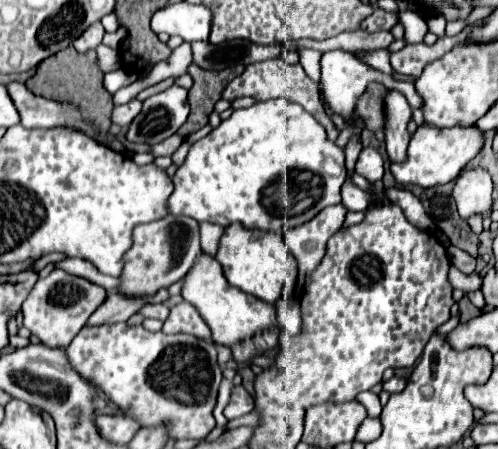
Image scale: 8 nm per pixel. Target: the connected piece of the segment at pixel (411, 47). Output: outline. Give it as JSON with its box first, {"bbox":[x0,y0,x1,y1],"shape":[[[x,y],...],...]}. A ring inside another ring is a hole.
{"bbox":[390,26,482,78],"shape":[[[466,26],[458,36],[442,36],[438,38],[438,42],[434,46],[426,46],[426,44],[408,44],[406,48],[402,48],[400,52],[394,52],[390,62],[392,68],[398,74],[406,74],[406,76],[414,76],[418,78],[424,70],[424,66],[432,60],[438,60],[444,52],[448,52],[454,44],[464,42],[466,38],[476,38],[482,40],[482,32],[474,32],[474,26]]]}

